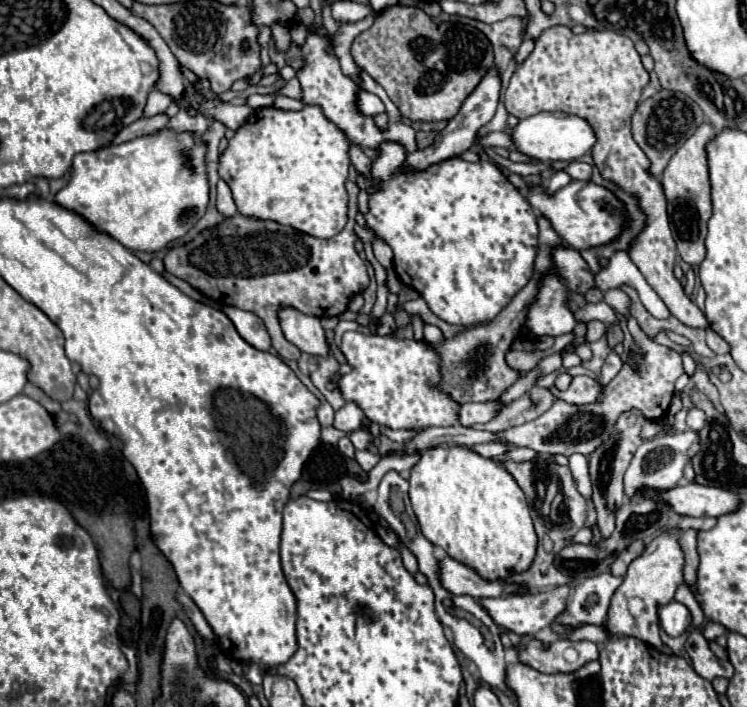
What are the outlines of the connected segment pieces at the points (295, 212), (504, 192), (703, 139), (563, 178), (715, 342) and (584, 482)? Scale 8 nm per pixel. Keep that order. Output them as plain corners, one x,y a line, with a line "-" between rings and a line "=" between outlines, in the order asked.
305,105
303,111
281,111
275,107
257,109
251,119
235,131
227,149
219,155
219,177
231,187
239,213
255,219
271,219
289,225
317,239
329,239
341,233
347,223
347,171
349,139
331,123
319,107
=
383,141
377,147
377,157
371,163
371,173
369,181
373,185
373,193
369,193
369,211
363,215
365,217
365,227
375,233
377,239
385,241
393,249
393,269
399,275
399,281
409,287
417,287
415,279
419,279
419,293
427,301
429,309
443,321
451,325
477,325
477,323
487,323
495,319
495,315
527,285
529,275
533,275
533,265
535,265
535,253
537,253
537,215
535,209
529,205
529,201
509,183
509,179
503,175
503,171
491,163
491,161
479,161
479,163
467,163
459,157
445,159
441,163
429,165
427,169
421,169
419,173
403,173
403,161
407,159
407,151
401,143
395,141
=
703,121
703,125
699,125
699,129
671,157
659,179
667,197
667,213
673,239
677,243
677,253
689,265
699,265
705,257
707,221
711,219
711,183
707,169
707,143
711,137
715,137
713,125
709,121
=
557,171
557,173
551,177
549,185
547,185
547,193
549,193
549,195
553,195
555,191
559,191
559,189
565,187
569,181
571,181
571,177
569,177
567,173
563,173
563,171
=
707,329
707,345
709,349
713,349
717,355
723,355
729,351
729,345
713,331
713,329
=
571,455
569,457
569,469
573,473
573,479
577,483
579,493
585,499
591,499
591,479
589,479
589,463
583,455

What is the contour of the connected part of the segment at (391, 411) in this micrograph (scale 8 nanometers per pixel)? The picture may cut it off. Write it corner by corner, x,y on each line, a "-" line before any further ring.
349,331
343,335
341,351
345,353
349,365
353,365
353,371
343,375
339,381
343,399
355,401
369,419
389,429
457,423
459,405
431,387
439,381
439,355
425,341
417,343
395,339
391,335
379,337

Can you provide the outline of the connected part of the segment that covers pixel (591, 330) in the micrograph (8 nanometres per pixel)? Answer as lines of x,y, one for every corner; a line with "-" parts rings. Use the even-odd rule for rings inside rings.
589,321
587,323
587,341
591,343
591,341
597,341
597,339
601,339
603,335
605,335
605,325
601,323
601,321

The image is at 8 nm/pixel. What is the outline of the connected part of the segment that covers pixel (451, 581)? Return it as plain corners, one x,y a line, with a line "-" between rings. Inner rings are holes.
445,557
439,561
439,579
449,593
455,595
471,595
475,599
483,597
499,597
503,593
519,593
515,585
507,585
503,581
485,581
471,567

